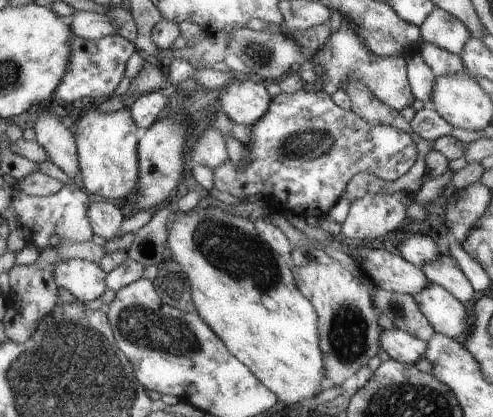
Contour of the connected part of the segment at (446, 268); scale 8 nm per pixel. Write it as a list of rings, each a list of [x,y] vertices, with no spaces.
[[[437,258],[421,266],[422,272],[430,283],[449,290],[461,303],[477,297],[472,283],[458,266],[446,262],[446,258]]]

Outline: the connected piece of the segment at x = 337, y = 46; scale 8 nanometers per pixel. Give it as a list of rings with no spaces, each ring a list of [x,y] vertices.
[[[342,17],[342,23],[339,30],[326,42],[326,46],[320,48],[318,56],[312,64],[317,74],[317,82],[322,78],[321,68],[324,70],[324,84],[322,90],[327,92],[331,97],[336,96],[341,86],[348,79],[360,79],[366,83],[366,86],[374,93],[374,96],[387,104],[390,108],[400,112],[406,106],[412,106],[416,99],[412,92],[408,77],[407,64],[404,56],[401,54],[390,55],[388,57],[376,56],[361,41],[353,25]]]

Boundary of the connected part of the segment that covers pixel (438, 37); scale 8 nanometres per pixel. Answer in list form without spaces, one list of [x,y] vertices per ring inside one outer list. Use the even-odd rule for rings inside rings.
[[[438,7],[432,10],[419,27],[422,39],[459,55],[463,44],[471,37],[461,20]]]

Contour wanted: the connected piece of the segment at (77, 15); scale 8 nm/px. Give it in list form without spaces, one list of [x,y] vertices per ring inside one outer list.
[[[76,11],[67,20],[72,34],[86,40],[98,40],[115,33],[114,23],[101,13]]]

